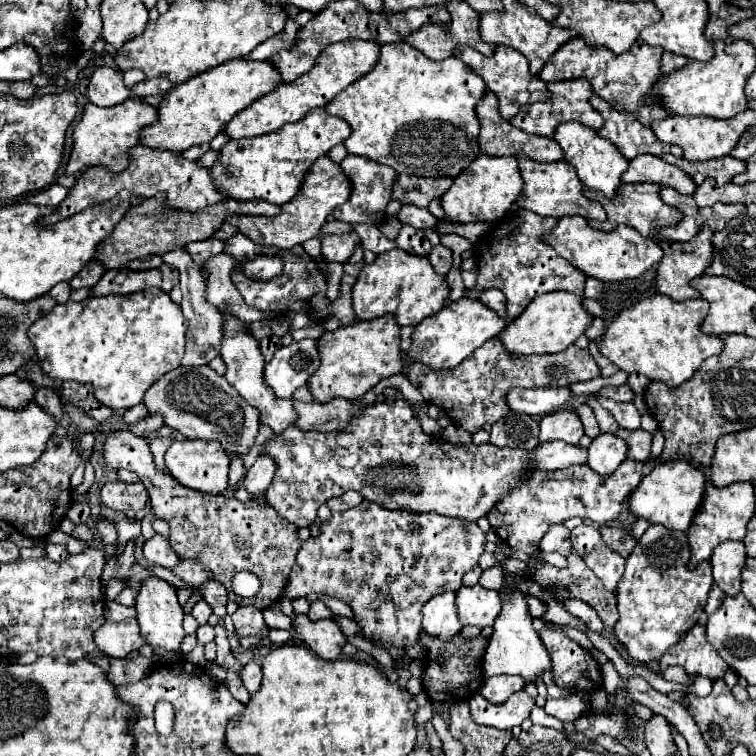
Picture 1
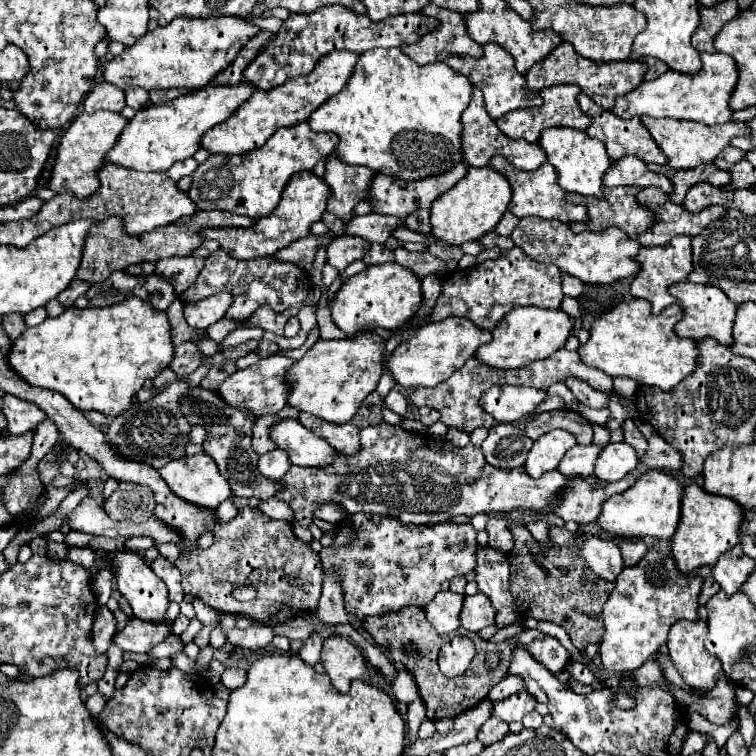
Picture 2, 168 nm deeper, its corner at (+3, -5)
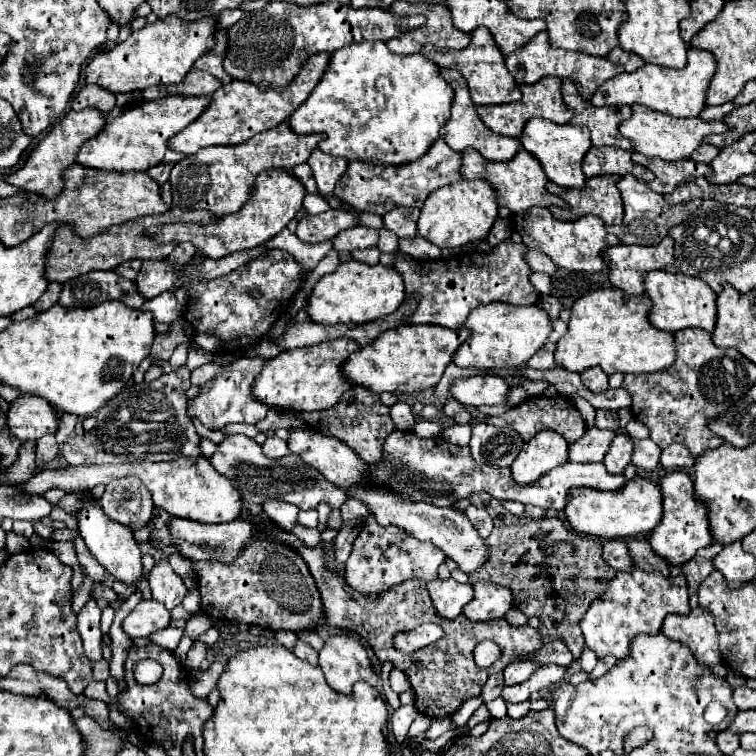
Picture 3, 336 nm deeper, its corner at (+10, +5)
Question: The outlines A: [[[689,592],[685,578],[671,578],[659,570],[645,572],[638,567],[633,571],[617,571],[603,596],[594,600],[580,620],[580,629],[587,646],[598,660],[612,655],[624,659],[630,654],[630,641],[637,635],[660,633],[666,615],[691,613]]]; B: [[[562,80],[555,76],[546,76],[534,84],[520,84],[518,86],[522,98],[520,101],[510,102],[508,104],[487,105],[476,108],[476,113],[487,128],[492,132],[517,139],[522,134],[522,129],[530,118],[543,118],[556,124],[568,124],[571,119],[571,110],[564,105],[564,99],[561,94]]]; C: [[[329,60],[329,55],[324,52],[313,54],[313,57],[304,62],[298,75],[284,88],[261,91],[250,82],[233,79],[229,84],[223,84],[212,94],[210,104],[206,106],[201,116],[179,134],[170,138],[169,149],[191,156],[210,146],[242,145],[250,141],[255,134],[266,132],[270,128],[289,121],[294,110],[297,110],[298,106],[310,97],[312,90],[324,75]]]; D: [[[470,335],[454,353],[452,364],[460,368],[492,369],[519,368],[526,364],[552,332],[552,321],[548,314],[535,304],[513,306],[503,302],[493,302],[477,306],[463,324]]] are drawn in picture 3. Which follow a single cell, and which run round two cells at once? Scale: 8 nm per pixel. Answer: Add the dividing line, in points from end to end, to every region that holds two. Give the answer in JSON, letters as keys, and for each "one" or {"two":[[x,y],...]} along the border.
{"A":"one","B":"one","C":"one","D":"one"}

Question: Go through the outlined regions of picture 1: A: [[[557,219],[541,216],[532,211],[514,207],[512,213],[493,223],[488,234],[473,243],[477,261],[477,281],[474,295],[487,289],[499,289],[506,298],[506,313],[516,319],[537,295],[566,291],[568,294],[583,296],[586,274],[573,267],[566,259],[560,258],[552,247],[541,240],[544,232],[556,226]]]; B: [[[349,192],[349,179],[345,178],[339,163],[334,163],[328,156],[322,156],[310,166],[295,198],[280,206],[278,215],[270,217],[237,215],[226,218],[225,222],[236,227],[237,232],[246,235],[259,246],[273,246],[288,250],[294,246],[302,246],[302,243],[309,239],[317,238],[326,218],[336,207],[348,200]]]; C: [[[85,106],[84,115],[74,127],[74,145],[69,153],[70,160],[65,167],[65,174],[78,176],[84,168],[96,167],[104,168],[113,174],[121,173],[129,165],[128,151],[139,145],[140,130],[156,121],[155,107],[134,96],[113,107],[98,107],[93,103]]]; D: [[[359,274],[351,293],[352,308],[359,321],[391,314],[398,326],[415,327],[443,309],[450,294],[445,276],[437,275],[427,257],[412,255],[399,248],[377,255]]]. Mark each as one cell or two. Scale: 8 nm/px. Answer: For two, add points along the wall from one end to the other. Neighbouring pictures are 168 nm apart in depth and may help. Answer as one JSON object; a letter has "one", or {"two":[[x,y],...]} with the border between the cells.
{"A":"one","B":"one","C":"one","D":"one"}

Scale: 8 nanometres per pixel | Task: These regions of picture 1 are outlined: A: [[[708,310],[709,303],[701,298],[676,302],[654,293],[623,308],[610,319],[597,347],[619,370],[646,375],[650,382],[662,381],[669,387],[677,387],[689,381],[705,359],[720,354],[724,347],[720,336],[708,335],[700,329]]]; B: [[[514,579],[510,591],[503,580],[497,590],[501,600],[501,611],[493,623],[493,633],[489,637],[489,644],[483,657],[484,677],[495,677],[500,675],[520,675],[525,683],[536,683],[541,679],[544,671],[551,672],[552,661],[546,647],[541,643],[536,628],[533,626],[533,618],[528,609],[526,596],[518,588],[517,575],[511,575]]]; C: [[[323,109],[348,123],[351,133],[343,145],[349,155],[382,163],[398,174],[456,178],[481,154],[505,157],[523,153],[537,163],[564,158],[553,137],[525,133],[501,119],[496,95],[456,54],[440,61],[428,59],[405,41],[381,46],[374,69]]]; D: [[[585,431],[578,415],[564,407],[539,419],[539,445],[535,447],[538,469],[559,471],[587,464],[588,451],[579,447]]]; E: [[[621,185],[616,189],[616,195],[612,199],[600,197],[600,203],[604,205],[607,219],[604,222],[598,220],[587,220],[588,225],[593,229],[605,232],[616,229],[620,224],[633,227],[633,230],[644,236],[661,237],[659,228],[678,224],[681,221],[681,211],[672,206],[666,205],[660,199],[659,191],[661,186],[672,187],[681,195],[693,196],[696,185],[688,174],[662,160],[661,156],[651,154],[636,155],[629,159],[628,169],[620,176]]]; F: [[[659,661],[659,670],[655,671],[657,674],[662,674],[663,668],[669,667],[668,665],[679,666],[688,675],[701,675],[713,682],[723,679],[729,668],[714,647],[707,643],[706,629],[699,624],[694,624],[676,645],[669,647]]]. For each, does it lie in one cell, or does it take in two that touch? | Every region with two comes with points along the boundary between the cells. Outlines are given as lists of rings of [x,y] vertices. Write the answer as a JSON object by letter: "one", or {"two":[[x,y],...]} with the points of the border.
{"A":"one","B":"one","C":{"two":[[487,90],[475,104],[475,115],[479,123],[477,145],[481,153]]},"D":{"two":[[539,444],[560,439],[569,444],[577,445]]},"E":{"two":[[621,184],[648,181],[656,182],[660,186]]},"F":"one"}

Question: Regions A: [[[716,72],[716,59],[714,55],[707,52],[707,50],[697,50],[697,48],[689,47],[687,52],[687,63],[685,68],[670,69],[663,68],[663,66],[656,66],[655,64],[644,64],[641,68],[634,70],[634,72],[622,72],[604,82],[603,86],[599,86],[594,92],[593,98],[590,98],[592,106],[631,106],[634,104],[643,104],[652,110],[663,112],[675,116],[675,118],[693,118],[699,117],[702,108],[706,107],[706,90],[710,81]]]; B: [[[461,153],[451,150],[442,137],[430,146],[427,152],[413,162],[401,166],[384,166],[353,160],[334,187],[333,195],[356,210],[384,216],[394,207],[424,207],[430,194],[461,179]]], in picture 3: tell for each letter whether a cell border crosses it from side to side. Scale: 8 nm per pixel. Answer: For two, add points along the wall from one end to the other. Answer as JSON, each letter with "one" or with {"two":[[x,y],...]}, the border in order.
{"A":"one","B":"one"}

